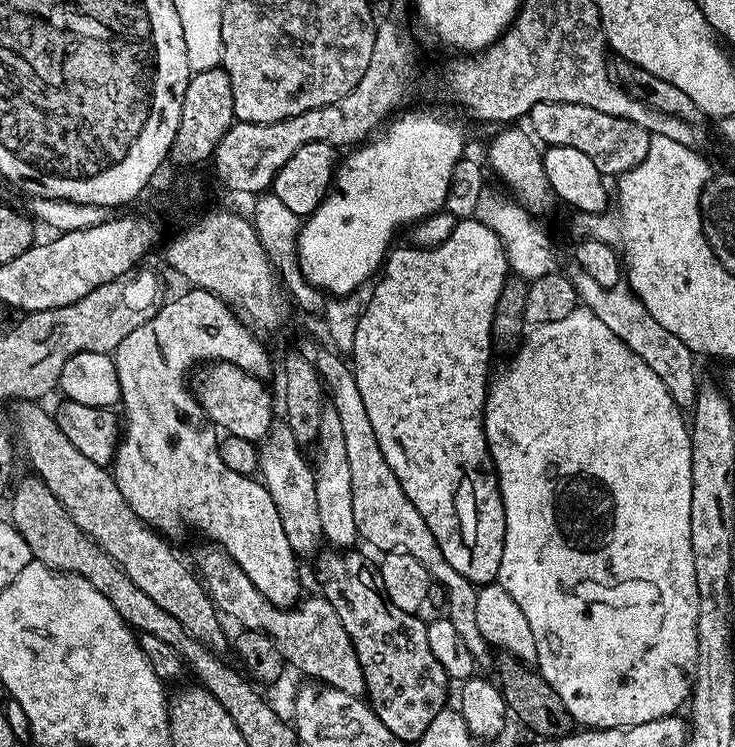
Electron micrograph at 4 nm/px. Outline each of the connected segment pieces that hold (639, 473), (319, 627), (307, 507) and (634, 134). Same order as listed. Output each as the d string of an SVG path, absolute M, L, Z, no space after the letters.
M573 314L573 315L570 315L570 316L567 316L567 317L566 317L566 318L562 318L562 322L561 322L561 323L560 323L560 324L537 324L537 325L535 325L535 328L534 328L534 330L532 330L532 331L529 331L529 332L528 332L528 333L527 333L527 335L525 335L525 336L524 336L524 337L523 337L523 340L522 340L522 341L521 341L521 343L520 343L520 347L519 347L519 348L518 348L518 349L517 349L517 350L516 350L516 351L515 351L515 353L514 353L514 354L515 354L515 355L513 355L513 356L512 356L512 357L511 357L511 359L509 359L509 360L512 360L512 359L513 359L513 360L512 360L512 361L510 361L510 362L509 362L509 364L508 364L508 366L509 366L509 368L504 368L504 369L502 369L502 370L501 370L501 372L500 372L500 373L498 373L498 374L497 374L497 376L496 376L496 381L494 381L494 382L493 382L493 384L492 384L492 385L490 385L490 386L489 386L489 385L487 385L487 388L486 388L486 411L485 411L485 414L484 414L484 432L485 432L485 434L486 434L486 435L487 435L487 436L488 436L488 449L489 449L489 450L490 450L490 454L491 454L491 455L492 455L492 464L493 464L493 466L495 466L495 467L496 467L496 481L497 481L497 482L498 482L498 486L499 486L499 487L500 487L500 497L501 497L501 498L502 498L502 506L503 506L503 507L504 507L504 513L505 513L505 514L506 514L506 530L505 530L505 531L504 531L504 545L503 545L503 546L502 546L502 566L498 566L498 574L497 574L497 575L496 575L496 580L497 580L497 581L498 581L498 582L499 582L499 583L500 583L500 585L501 585L501 586L502 586L502 590L506 590L506 594L510 594L510 598L514 598L514 602L518 602L518 607L520 607L520 608L521 608L521 609L522 609L522 614L526 614L526 622L530 622L530 631L532 631L532 632L533 632L533 634L534 634L534 642L538 642L538 654L537 654L537 655L536 655L536 663L535 663L535 667L536 667L536 668L537 668L537 669L538 669L538 671L539 671L539 672L540 672L540 673L541 673L541 674L542 674L542 678L546 678L546 682L550 682L550 686L551 686L551 687L552 687L552 689L553 689L553 690L554 690L554 694L558 694L558 698L562 698L562 702L563 702L563 703L564 703L564 705L565 705L565 706L566 706L566 710L567 710L567 711L568 711L568 713L569 713L569 714L571 714L571 716L572 716L572 718L573 718L573 721L575 721L575 723L576 723L576 724L577 724L577 725L580 725L580 726L583 726L583 727L584 727L584 728L585 728L585 729L588 729L588 730L603 730L603 729L605 729L605 728L627 728L627 727L628 727L628 725L629 725L629 724L641 724L641 723L642 723L642 722L654 722L654 718L662 718L662 717L663 717L663 716L670 716L670 715L673 715L673 714L676 714L676 713L679 713L679 712L680 712L680 711L681 711L681 709L680 709L680 707L682 707L682 706L683 706L683 704L684 704L684 707L685 707L685 704L686 704L686 701L687 701L687 700L688 700L688 699L689 699L689 696L690 696L690 674L692 674L692 673L695 673L695 671L696 671L696 663L697 663L697 662L698 662L698 630L697 630L697 629L696 629L696 623L697 623L697 622L698 622L698 582L694 582L694 550L690 550L690 548L689 548L689 547L688 547L688 493L689 493L689 491L690 491L690 432L689 432L689 429L688 429L688 428L687 428L687 427L684 427L684 428L680 428L680 416L682 416L682 409L680 409L680 408L679 408L679 406L678 406L678 405L676 405L676 404L674 404L674 403L673 403L673 402L672 402L672 399L670 399L670 397L668 397L668 396L667 396L667 394L666 394L666 393L665 393L665 390L664 390L664 387L663 387L663 386L662 386L662 382L661 382L661 381L660 381L660 380L657 380L657 379L656 379L656 376L655 376L655 375L654 375L654 374L653 374L653 372L650 372L650 371L649 371L649 370L648 370L648 367L647 367L647 366L646 366L646 365L644 365L644 364L641 364L641 363L640 363L640 360L639 360L639 358L637 358L637 356L633 356L633 355L632 355L632 351L631 351L631 350L629 350L629 349L628 349L628 348L626 348L626 347L624 347L624 344L623 344L623 342L621 342L621 341L620 341L620 340L618 340L618 339L617 339L617 338L616 338L616 336L615 336L615 335L614 335L614 334L612 334L612 333L610 333L610 332L608 332L608 330L607 330L607 328L606 328L606 325L605 325L605 323L603 323L603 322L602 322L602 321L601 321L601 319L599 319L599 318L596 318L596 317L595 317L595 316L593 316L593 315L591 315L591 314L583 314L583 315L584 315L584 316L580 316L580 315L581 315L581 314Z
M219 546L208 547L212 548L204 548L197 554L194 568L213 604L225 617L237 620L241 629L265 632L283 654L285 665L292 667L293 664L298 671L308 675L305 677L329 688L342 690L342 694L365 695L364 671L350 634L346 634L334 606L330 606L323 595L316 594L309 600L301 599L295 606L280 608L261 594L234 557Z
M284 422L277 423L259 445L259 479L264 489L274 498L278 506L278 518L282 518L282 530L286 530L288 548L294 550L298 558L315 557L325 543L322 521L318 515L318 494L316 493L316 474L313 465L303 456L294 434Z
M538 102L526 117L527 123L530 122L530 131L541 145L554 148L573 148L582 150L582 154L587 154L594 161L594 166L605 178L619 178L624 173L629 172L646 158L646 150L650 150L652 137L642 126L637 126L626 118L614 118L614 114L602 114L602 110L590 110L590 106L578 106L570 102Z

